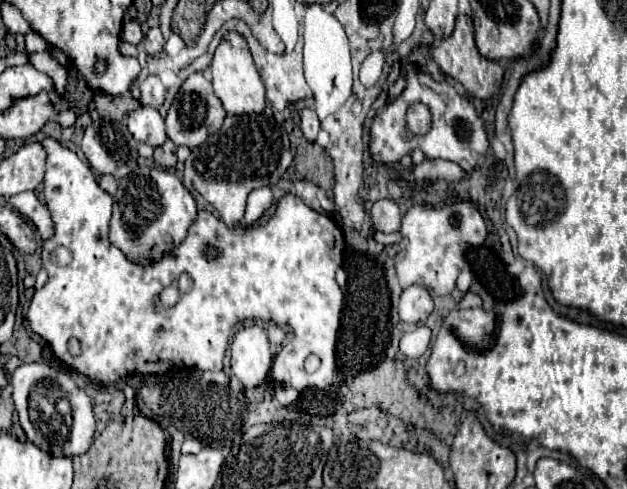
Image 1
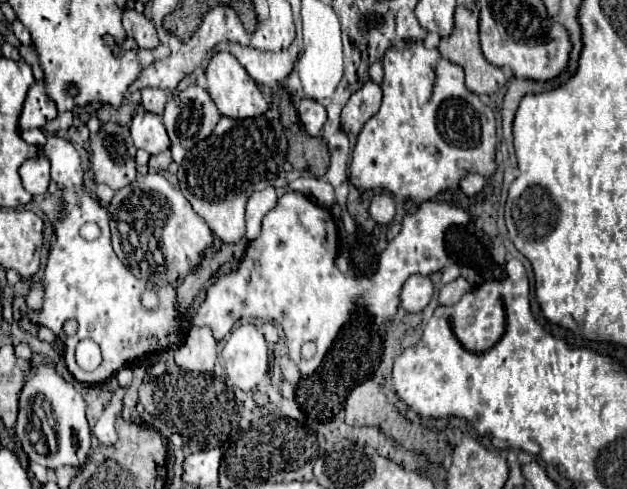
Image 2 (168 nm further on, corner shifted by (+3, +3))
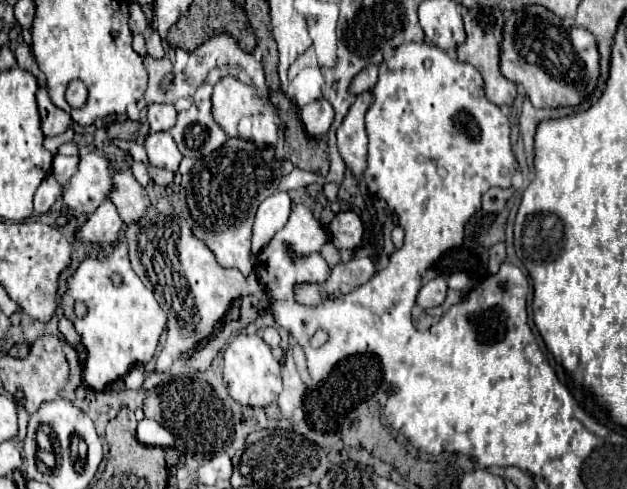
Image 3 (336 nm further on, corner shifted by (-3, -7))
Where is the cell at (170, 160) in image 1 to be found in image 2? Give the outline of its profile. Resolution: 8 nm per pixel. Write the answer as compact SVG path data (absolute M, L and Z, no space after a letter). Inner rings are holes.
M164 151L164 153L160 153L160 155L152 155L150 161L148 161L148 167L156 169L156 171L166 171L170 163L172 163L170 151Z

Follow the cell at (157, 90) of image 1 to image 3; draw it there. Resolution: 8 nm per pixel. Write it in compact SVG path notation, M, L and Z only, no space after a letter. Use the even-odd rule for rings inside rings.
M148 105L148 123L152 131L170 131L176 123L174 105Z

